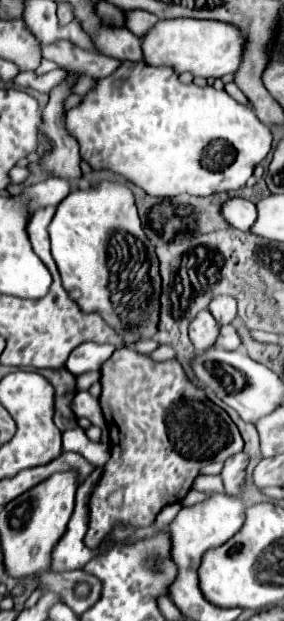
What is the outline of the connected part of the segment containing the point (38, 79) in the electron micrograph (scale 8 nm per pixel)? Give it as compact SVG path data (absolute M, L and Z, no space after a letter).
M60 68L48 74L36 74L36 72L24 72L24 86L36 88L40 92L50 92L56 84L60 84L66 78L66 72Z

